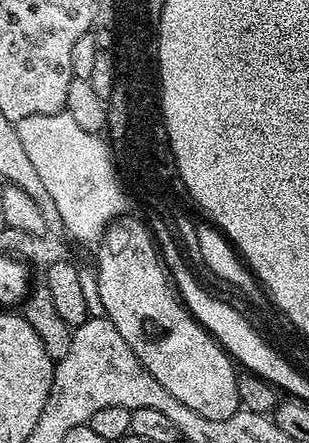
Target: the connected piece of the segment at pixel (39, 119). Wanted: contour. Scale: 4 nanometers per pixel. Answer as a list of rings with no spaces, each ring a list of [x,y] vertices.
[[[66,112],[48,114],[47,116],[27,116],[22,122],[16,123],[16,127],[19,132],[19,140],[23,140],[23,148],[27,150],[28,159],[31,160],[31,164],[35,164],[35,172],[39,172],[39,177],[43,180],[43,185],[47,188],[47,192],[51,192],[51,200],[55,200],[55,208],[59,208],[59,216],[65,225],[65,234],[68,235],[68,237],[73,237],[77,242],[96,243],[101,235],[109,229],[109,225],[116,219],[122,217],[124,210],[121,209],[125,206],[125,200],[127,201],[127,194],[123,189],[121,179],[118,177],[114,157],[110,153],[106,139],[98,136],[96,133],[84,131],[83,128],[79,128],[78,124],[75,124],[75,121],[73,121],[71,116]]]

